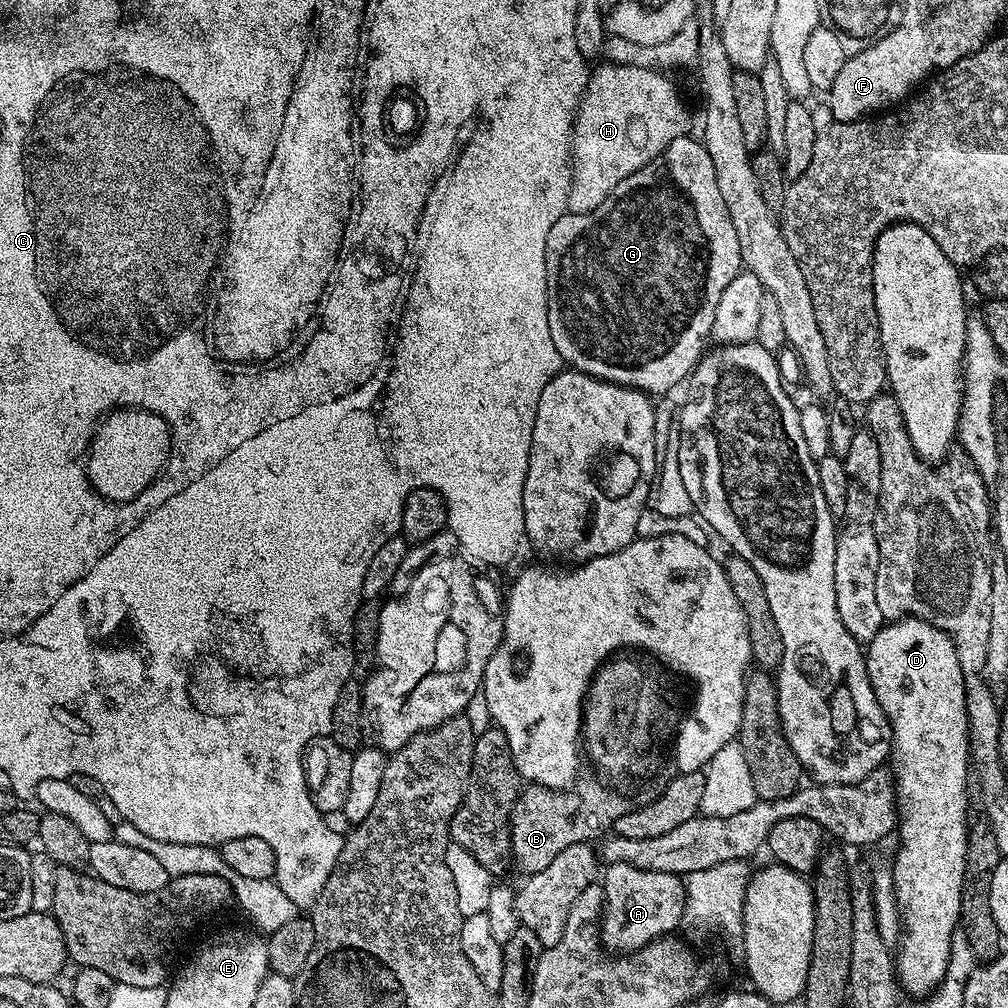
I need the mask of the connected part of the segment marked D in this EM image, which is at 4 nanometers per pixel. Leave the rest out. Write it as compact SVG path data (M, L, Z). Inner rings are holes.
M905 618L885 623L878 634L866 645L866 670L870 678L870 686L874 686L874 698L878 698L878 706L886 714L892 727L892 751L890 753L890 771L896 785L896 810L898 813L898 837L900 849L896 852L896 861L890 865L892 888L896 891L896 906L900 910L902 935L898 940L898 949L894 956L894 967L898 983L905 993L912 996L927 997L936 991L944 981L944 975L952 953L952 936L958 931L960 924L960 899L964 889L964 871L966 870L966 854L968 853L968 768L970 772L970 741L968 739L968 715L966 714L966 688L962 666L958 666L958 654L954 650L954 642L942 630L930 626L925 620Z

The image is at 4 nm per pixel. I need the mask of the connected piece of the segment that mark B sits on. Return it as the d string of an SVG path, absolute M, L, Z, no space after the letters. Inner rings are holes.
M600 782L580 783L573 783L563 790L528 786L514 802L512 812L508 816L510 860L512 864L516 863L524 874L546 870L546 866L550 866L550 862L554 862L554 858L558 858L558 854L566 850L566 846L596 842L596 839L599 841L605 834L611 833L618 818L622 818L626 810L624 796L620 793L623 791L613 790Z

